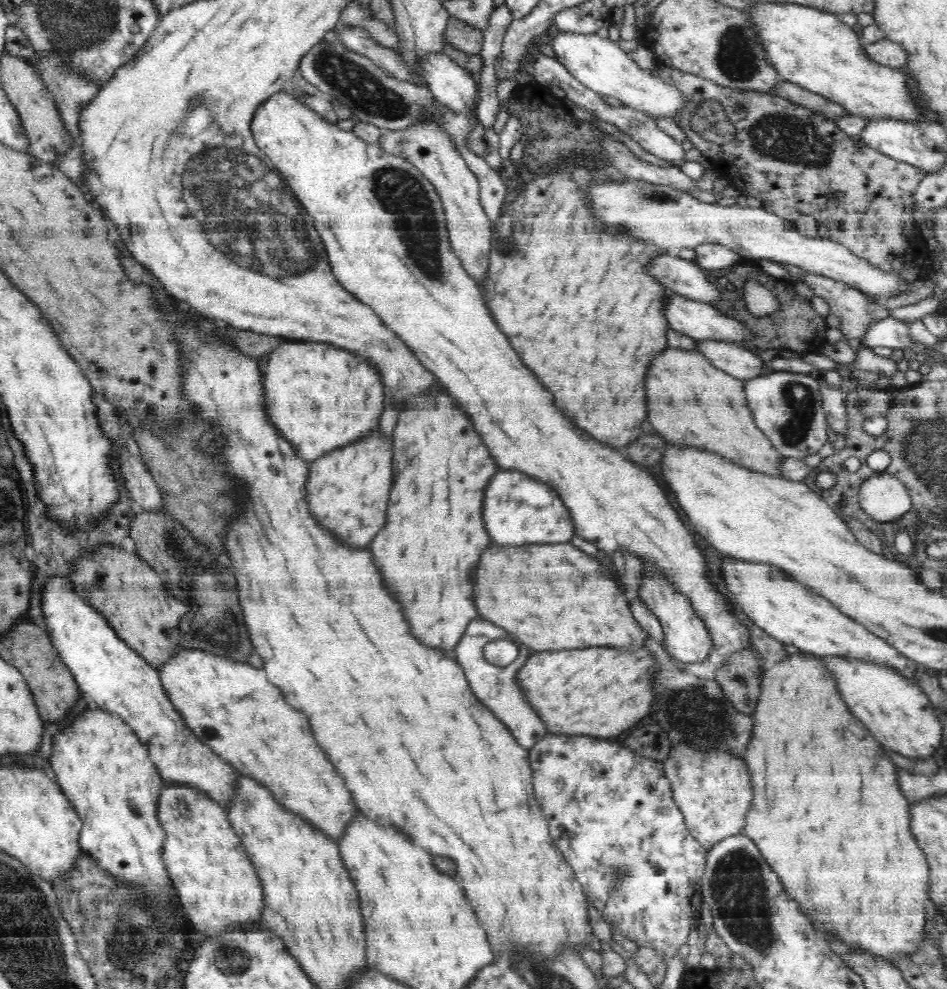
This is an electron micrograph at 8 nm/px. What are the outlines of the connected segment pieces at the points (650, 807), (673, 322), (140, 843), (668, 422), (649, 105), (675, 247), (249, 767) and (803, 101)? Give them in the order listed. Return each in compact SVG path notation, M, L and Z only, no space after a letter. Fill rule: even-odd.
M546 734L546 738L542 738L530 749L529 761L533 771L535 800L543 812L543 817L548 820L547 824L554 844L572 867L588 903L598 910L610 926L620 928L622 934L629 940L640 946L657 947L658 950L662 950L666 954L667 962L674 954L678 953L679 947L687 942L688 934L696 928L697 921L700 919L700 905L703 903L701 885L705 872L707 850L690 834L684 816L673 800L673 791L670 782L666 779L663 762L637 755L627 747L609 742L608 739L590 737L590 735L558 736L557 734Z
M676 295L669 298L668 308L665 309L665 317L669 320L669 327L678 333L692 338L694 341L722 341L728 345L741 345L750 338L757 337L748 330L742 322L734 317L722 314L722 311L714 308L714 305L690 301L690 299Z
M94 702L87 705L68 728L54 736L50 756L58 785L83 822L81 850L93 856L109 875L176 898L160 851L164 832L158 820L158 802L164 783L149 758L149 748L118 714Z
M668 346L666 354L657 354L646 374L647 420L675 448L706 450L754 473L784 477L784 458L764 432L757 427L746 397L744 381L716 368L702 353Z
M558 31L551 40L556 60L564 65L584 86L601 95L618 98L621 104L631 109L642 111L650 117L674 121L674 118L686 108L686 98L678 88L653 76L652 72L640 68L630 58L630 54L622 50L617 42L601 38L594 34L563 33Z
M636 179L624 184L594 184L588 194L592 195L593 210L602 223L608 223L610 227L622 227L628 234L654 243L672 257L679 257L682 248L696 249L696 246L712 242L733 250L744 261L767 259L776 263L794 264L808 273L843 282L850 288L878 299L905 294L912 284L854 257L839 242L818 236L808 238L796 228L786 228L787 220L762 206L722 206L700 202L690 193L671 186Z
M180 647L158 668L163 689L187 727L228 765L242 770L242 774L254 774L258 782L266 782L266 786L270 786L270 790L274 790L274 794L278 794L278 798L290 806L293 814L302 814L302 819L310 818L309 822L314 822L314 826L322 826L322 830L326 830L325 833L338 842L348 822L356 814L356 806L342 778L336 774L334 766L316 744L306 716L298 714L298 710L294 710L284 700L280 690L268 682L262 668L232 662L228 658L220 658L220 654L212 654L205 650ZM240 690L250 690L250 694L242 696L238 694Z
M788 81L781 82L780 88L776 90L776 94L792 101L796 105L823 114L829 119L840 118L840 116L844 116L847 113L847 110L842 105Z

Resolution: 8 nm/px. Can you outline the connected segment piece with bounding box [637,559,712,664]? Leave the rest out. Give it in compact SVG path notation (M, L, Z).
M650 560L643 561L643 577L640 579L638 599L660 620L665 634L665 648L669 655L683 663L702 663L708 660L712 646L707 629L698 617L689 597L672 582L661 567Z

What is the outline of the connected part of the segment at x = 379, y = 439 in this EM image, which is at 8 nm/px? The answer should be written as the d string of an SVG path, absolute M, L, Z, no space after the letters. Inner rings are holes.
M382 430L370 431L361 439L356 439L354 444L348 444L344 448L332 450L330 454L318 458L314 466L310 468L310 506L314 506L314 514L318 514L318 522L322 526L330 526L342 542L350 542L350 546L368 546L370 540L378 534L378 530L386 524L386 510L388 510L388 494L394 482L392 472L392 442L393 437L382 434Z

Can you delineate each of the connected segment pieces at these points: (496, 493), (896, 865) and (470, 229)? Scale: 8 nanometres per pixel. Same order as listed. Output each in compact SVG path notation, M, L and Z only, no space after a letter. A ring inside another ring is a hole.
M499 470L485 489L483 518L490 538L498 544L520 546L522 542L565 543L576 534L573 517L552 486L519 470Z
M786 654L772 667L765 667L761 675L761 697L758 698L757 709L752 714L754 728L751 731L750 743L747 743L747 750L744 752L745 764L749 768L753 784L753 800L746 814L743 834L748 835L756 843L766 862L778 874L787 891L786 895L798 902L802 913L808 917L816 932L824 938L834 936L841 939L851 952L871 953L894 964L894 961L890 961L891 955L910 954L918 950L919 943L923 941L922 933L926 920L924 904L929 899L930 868L926 860L927 856L918 846L917 838L910 830L911 803L902 794L897 782L899 770L893 760L889 759L881 743L877 742L877 739L864 728L864 724L858 718L854 718L848 712L846 702L842 700L842 695L838 694L840 690L836 688L838 688L836 675L829 670L824 658L806 654Z
M414 124L408 129L386 130L377 144L390 154L408 159L435 186L445 210L451 247L463 270L484 290L485 280L489 277L488 254L493 241L493 225L479 199L478 179L467 168L454 141L438 124Z

